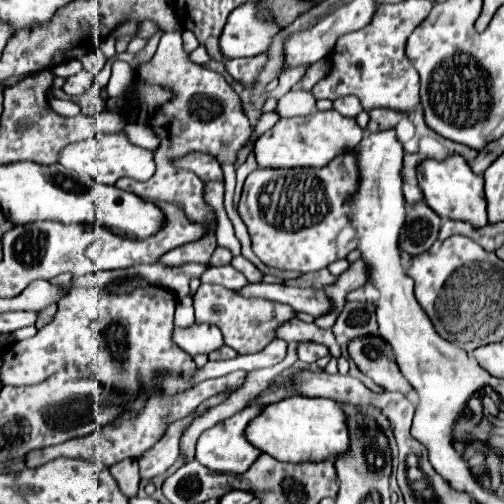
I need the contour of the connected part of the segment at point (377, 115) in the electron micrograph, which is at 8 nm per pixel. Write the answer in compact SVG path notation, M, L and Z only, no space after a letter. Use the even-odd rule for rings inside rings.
M375 108L375 110L369 112L367 130L369 132L379 132L379 130L395 128L399 124L399 120L403 120L405 116L407 116L405 112L391 112L389 108Z

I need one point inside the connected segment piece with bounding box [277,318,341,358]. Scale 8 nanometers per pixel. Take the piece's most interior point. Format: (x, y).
(295, 330)

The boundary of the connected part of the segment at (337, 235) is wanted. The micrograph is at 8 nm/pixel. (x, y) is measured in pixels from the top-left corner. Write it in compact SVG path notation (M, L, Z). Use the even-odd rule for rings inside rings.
M353 152L337 156L335 160L331 160L331 164L325 164L323 168L257 168L255 172L251 172L245 180L245 192L237 210L251 236L251 248L255 256L267 266L299 272L315 272L327 268L335 260L345 258L351 250L359 246L359 236L345 210L347 200L355 196L355 188L359 188L359 166L355 164Z

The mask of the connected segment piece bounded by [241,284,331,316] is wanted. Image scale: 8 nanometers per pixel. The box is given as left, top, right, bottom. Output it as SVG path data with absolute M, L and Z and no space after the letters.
M249 284L241 290L241 294L283 302L293 306L297 312L305 312L311 316L323 316L323 312L331 308L327 294L315 288L293 288L293 286L281 286L281 284Z

